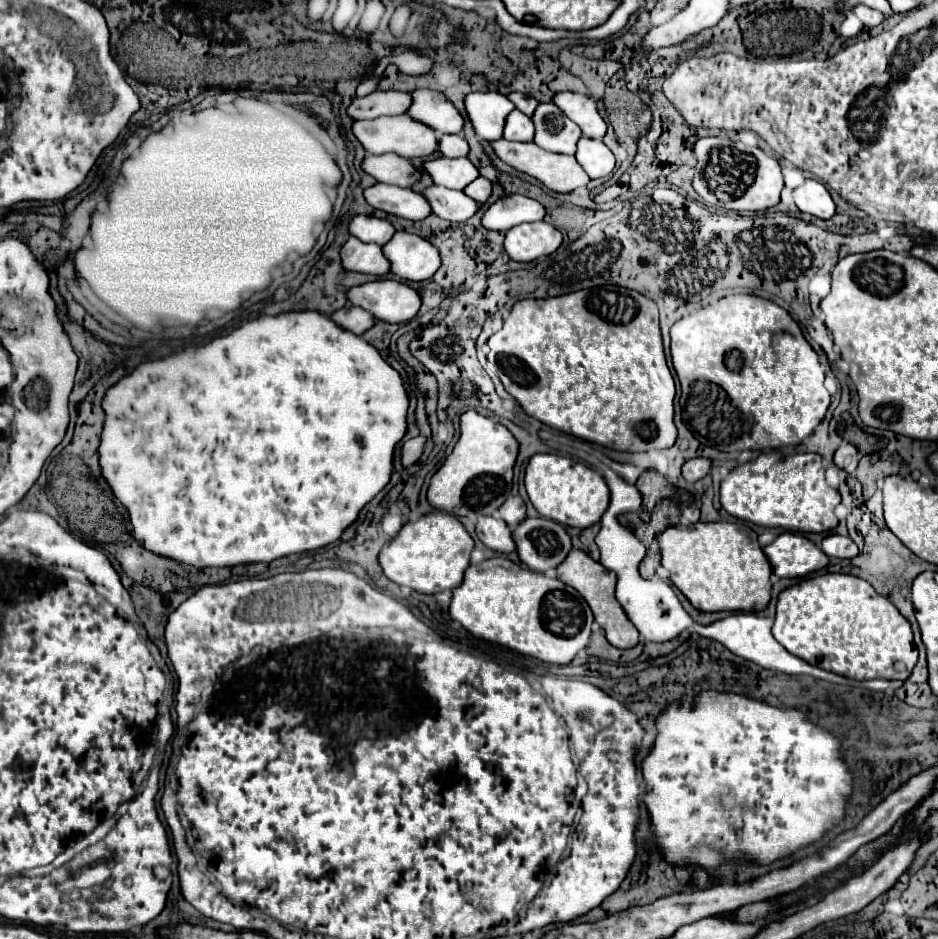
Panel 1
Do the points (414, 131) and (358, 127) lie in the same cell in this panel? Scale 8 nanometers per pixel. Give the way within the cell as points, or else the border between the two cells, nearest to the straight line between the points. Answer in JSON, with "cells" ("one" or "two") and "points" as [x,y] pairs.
{"cells":"one","points":[[386,135]]}

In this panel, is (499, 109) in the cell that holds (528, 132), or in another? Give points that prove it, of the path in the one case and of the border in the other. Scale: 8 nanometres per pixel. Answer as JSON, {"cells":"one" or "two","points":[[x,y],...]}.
{"cells":"two","points":[[503,139],[503,132],[506,126],[507,116],[509,116],[509,114],[516,109]]}

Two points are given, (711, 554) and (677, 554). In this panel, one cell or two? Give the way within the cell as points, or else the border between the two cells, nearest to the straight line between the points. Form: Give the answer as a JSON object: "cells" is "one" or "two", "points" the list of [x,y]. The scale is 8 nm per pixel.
{"cells":"one","points":[[694,560]]}

